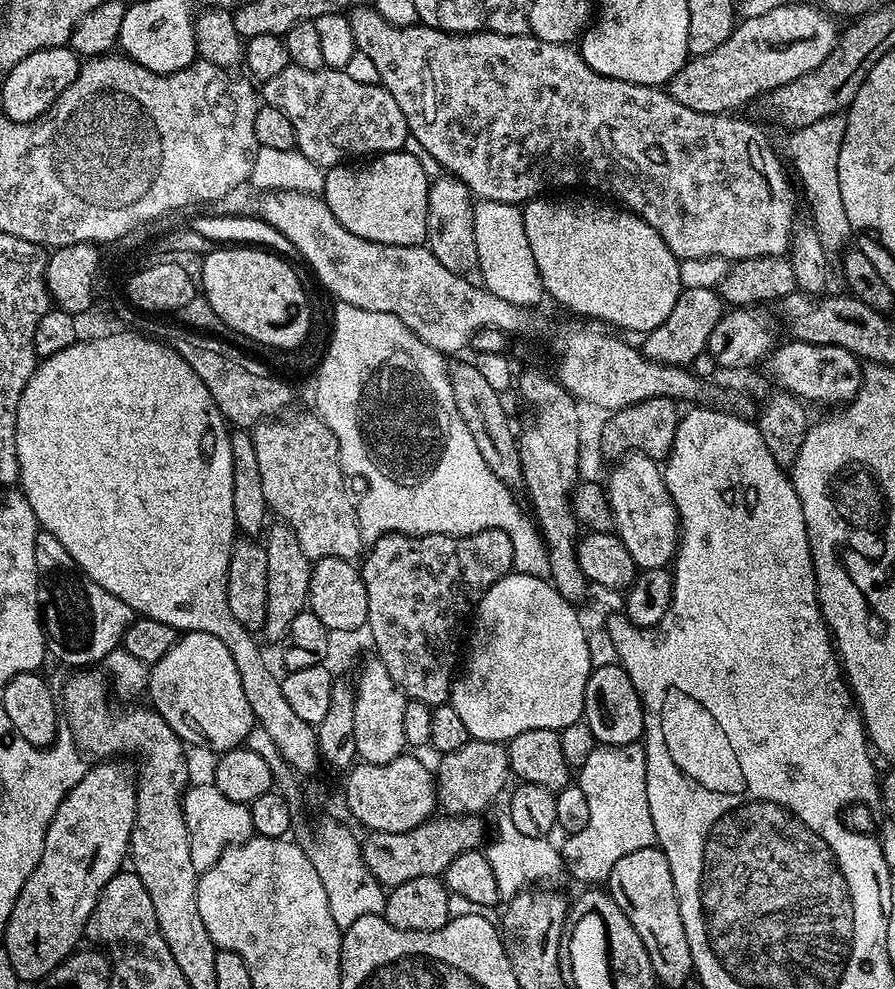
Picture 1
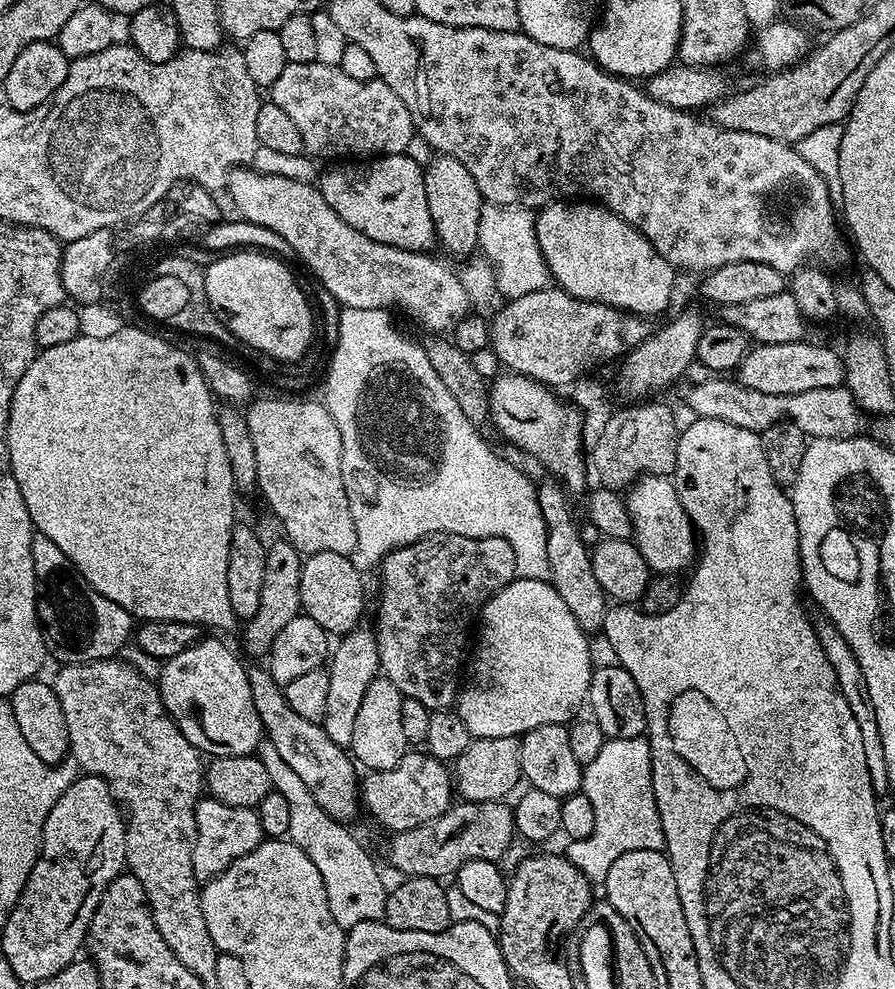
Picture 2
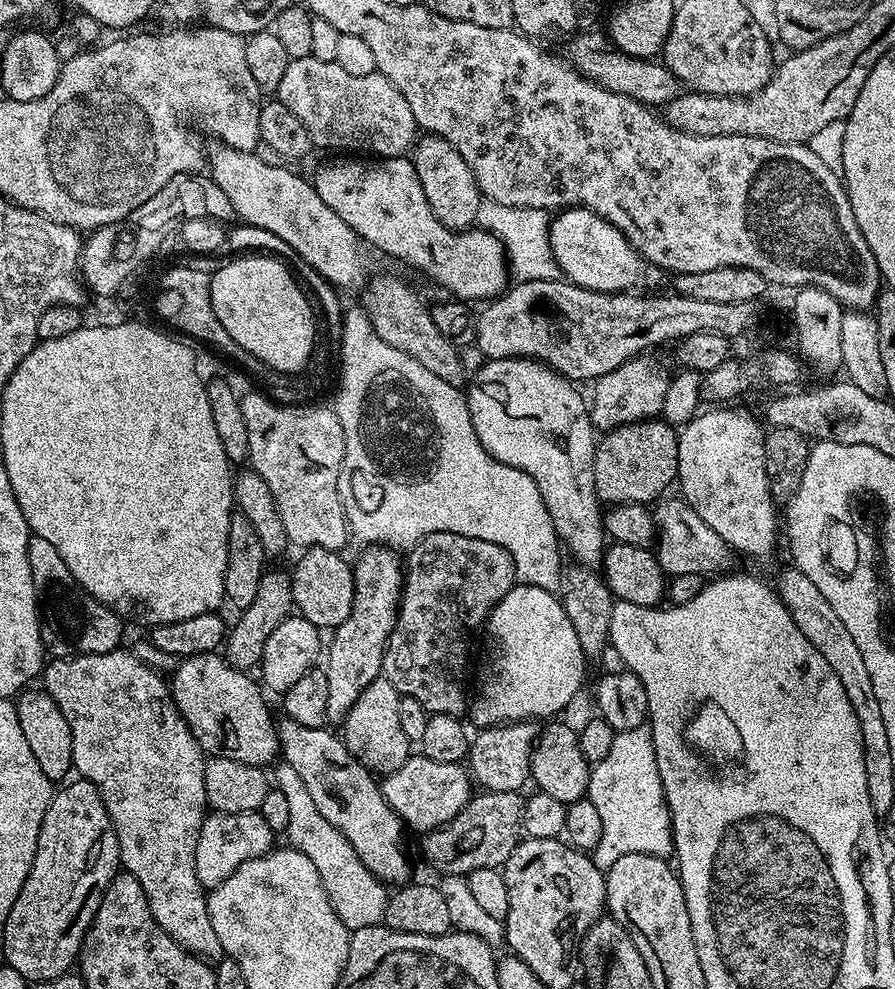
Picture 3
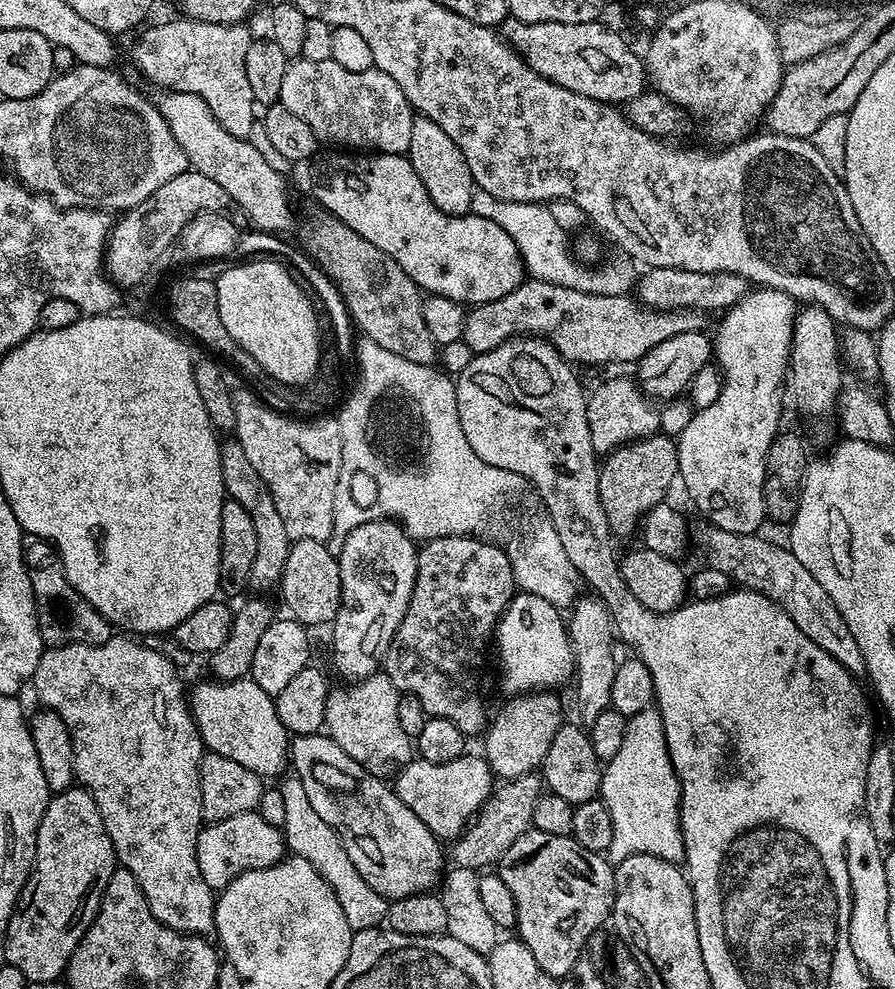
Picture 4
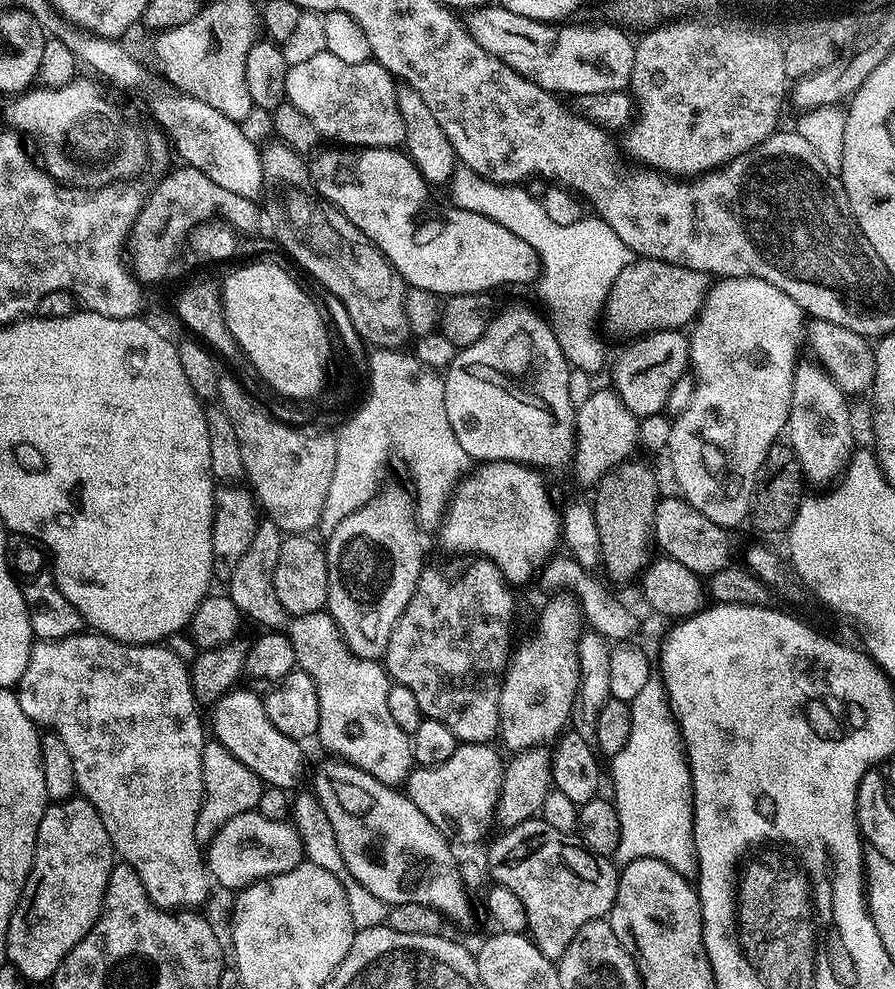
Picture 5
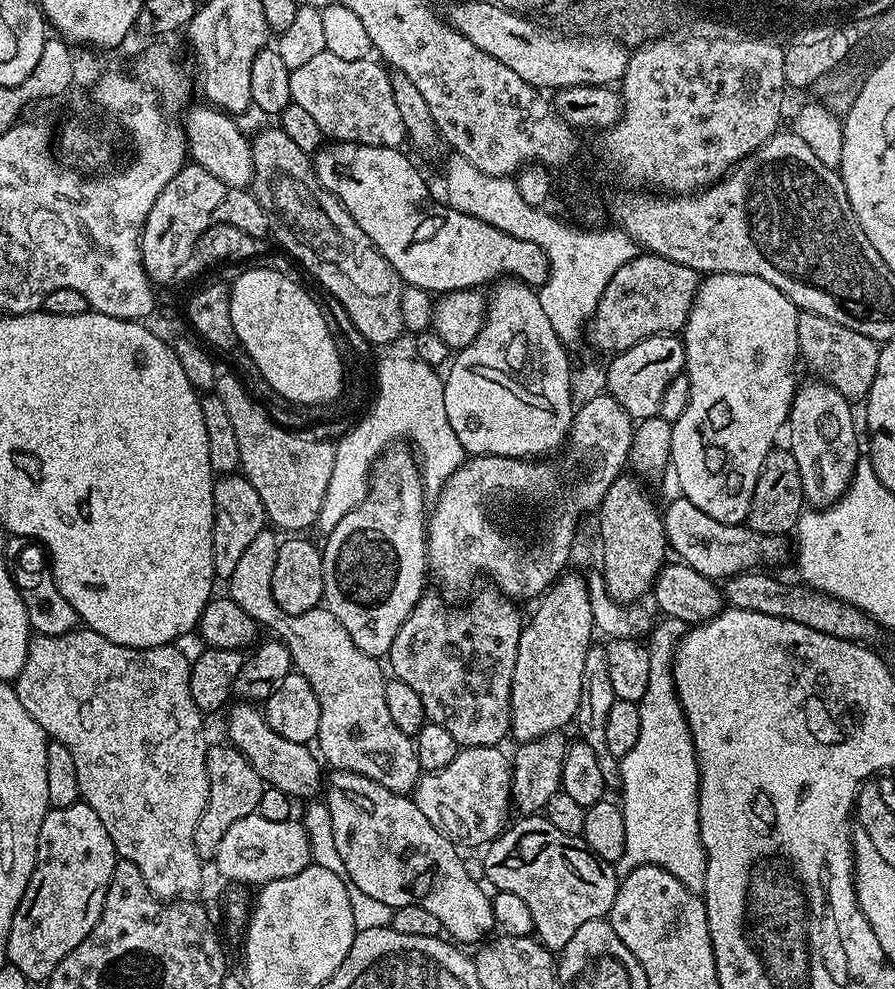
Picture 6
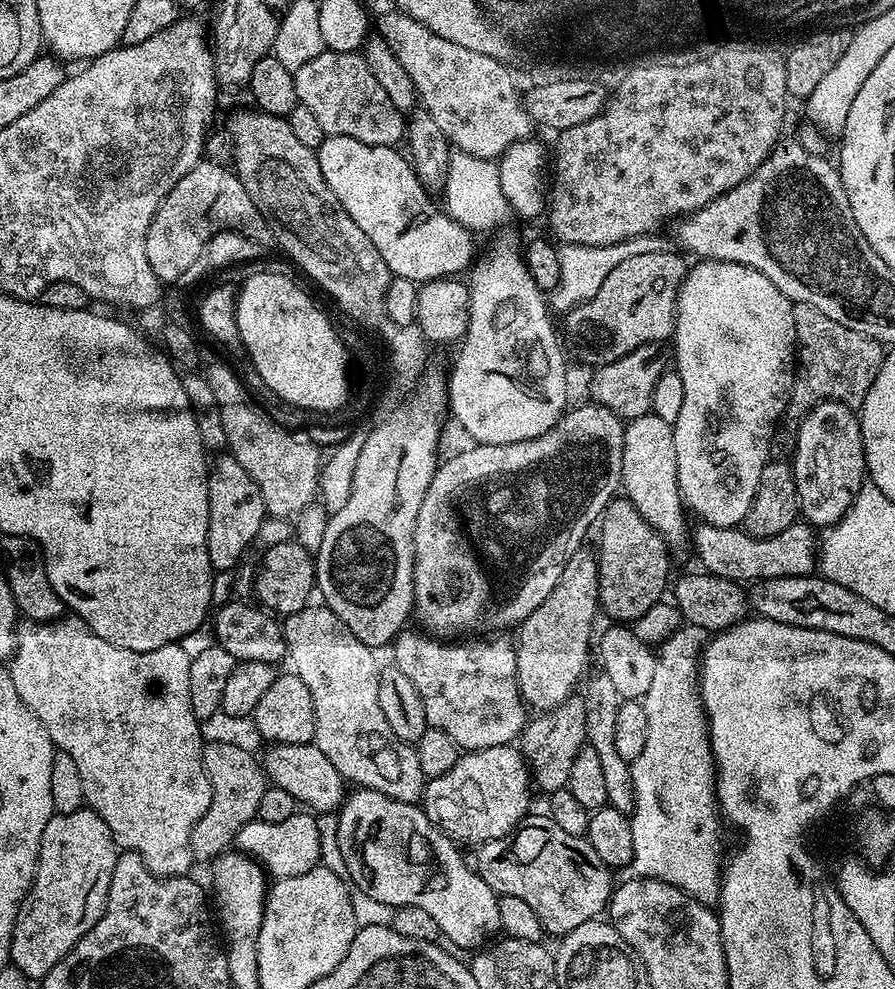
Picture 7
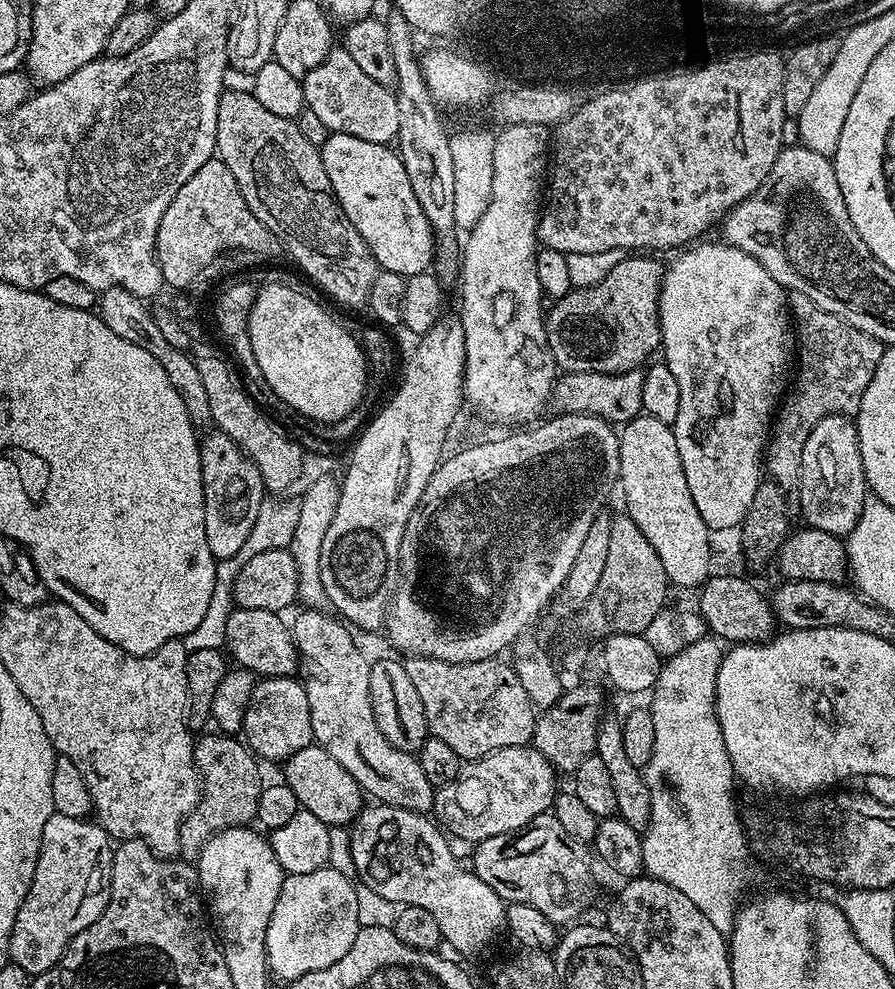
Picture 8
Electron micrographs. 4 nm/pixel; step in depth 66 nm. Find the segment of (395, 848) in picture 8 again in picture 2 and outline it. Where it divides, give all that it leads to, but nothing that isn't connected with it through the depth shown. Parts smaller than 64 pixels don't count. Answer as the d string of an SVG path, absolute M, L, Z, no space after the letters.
M254 666L248 668L250 678L250 694L254 694L254 710L258 710L258 718L262 718L262 726L267 740L274 742L278 755L298 773L298 778L306 782L310 794L314 794L314 802L326 810L334 819L341 822L352 822L356 811L361 811L361 781L356 780L357 765L353 757L341 745L330 742L326 738L323 723L315 724L300 715L286 702L282 686L274 682L267 667Z

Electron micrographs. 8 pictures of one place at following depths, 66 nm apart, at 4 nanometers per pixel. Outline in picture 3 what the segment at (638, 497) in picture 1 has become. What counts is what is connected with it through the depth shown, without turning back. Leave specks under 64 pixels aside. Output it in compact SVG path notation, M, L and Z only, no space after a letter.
M661 499L654 508L656 522L654 551L660 569L669 577L682 574L700 574L707 577L709 574L720 574L731 569L734 553L728 543L718 534L714 534L714 530L706 526L702 518L698 518L698 514L684 499L668 499Z

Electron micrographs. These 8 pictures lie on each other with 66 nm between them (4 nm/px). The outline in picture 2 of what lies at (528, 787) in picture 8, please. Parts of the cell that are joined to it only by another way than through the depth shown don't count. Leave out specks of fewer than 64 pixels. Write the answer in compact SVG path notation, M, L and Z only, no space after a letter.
M409 750L398 766L381 772L369 771L367 775L360 785L363 807L392 834L414 830L414 826L441 816L454 803L454 776L449 765L424 750Z

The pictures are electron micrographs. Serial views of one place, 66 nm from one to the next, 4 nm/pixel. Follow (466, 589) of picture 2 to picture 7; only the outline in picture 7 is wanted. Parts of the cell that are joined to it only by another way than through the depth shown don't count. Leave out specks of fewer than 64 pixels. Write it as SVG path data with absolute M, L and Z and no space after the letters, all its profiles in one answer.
M401 631L391 645L390 651L394 659L394 666L398 670L402 670L402 674L406 674L406 679L412 683L414 690L418 690L418 698L422 698L422 710L426 710L426 718L430 728L437 728L450 738L454 738L454 742L464 752L477 752L478 750L490 750L490 746L502 746L503 744L512 744L519 741L520 733L524 730L524 725L530 719L529 709L524 703L524 699L520 696L520 687L518 686L518 678L516 677L516 650L513 641L508 641L504 636L496 636L493 640L476 640L480 638L468 638L463 642L449 642L439 639L435 636L425 634L423 631L416 632Z

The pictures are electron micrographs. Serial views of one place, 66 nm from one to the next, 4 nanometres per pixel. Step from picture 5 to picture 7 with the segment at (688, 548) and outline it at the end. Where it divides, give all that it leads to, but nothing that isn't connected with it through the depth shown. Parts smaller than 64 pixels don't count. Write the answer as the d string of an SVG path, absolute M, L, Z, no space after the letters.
M703 522L697 523L690 536L691 547L696 547L696 556L701 560L703 571L713 575L721 576L727 580L737 582L755 582L766 578L790 578L791 576L810 576L818 568L818 536L813 525L807 522L797 522L786 526L782 534L774 534L770 538L758 538L745 532L743 527L723 528Z

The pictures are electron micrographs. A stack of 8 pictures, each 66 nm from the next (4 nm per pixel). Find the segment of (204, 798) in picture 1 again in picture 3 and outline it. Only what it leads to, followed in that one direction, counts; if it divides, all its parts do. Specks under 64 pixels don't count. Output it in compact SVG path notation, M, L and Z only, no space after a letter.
M259 810L243 812L242 814L226 814L225 812L212 812L205 815L204 825L198 838L196 847L196 873L200 885L205 890L218 887L242 862L250 862L259 856L265 856L274 847L274 833L270 826L266 826L266 818L262 818Z

